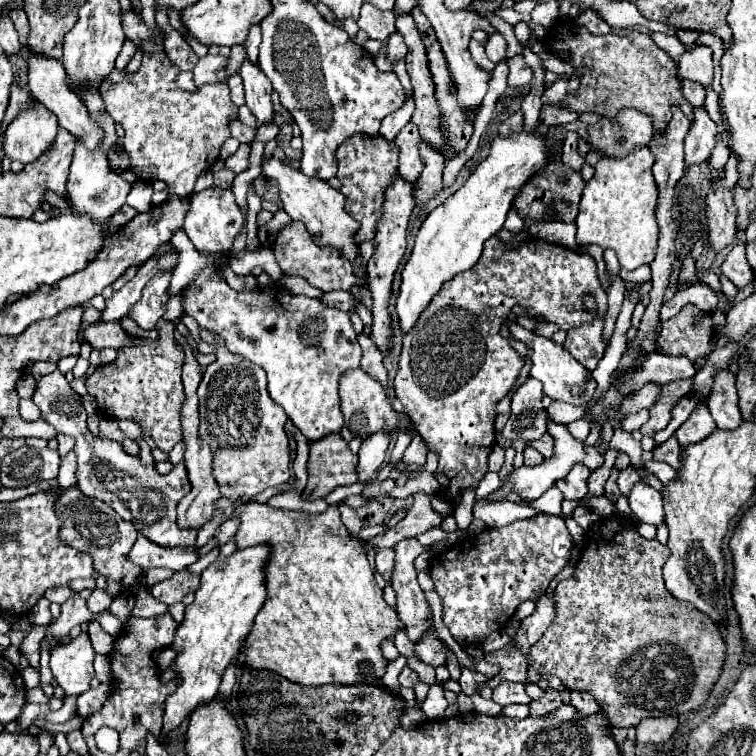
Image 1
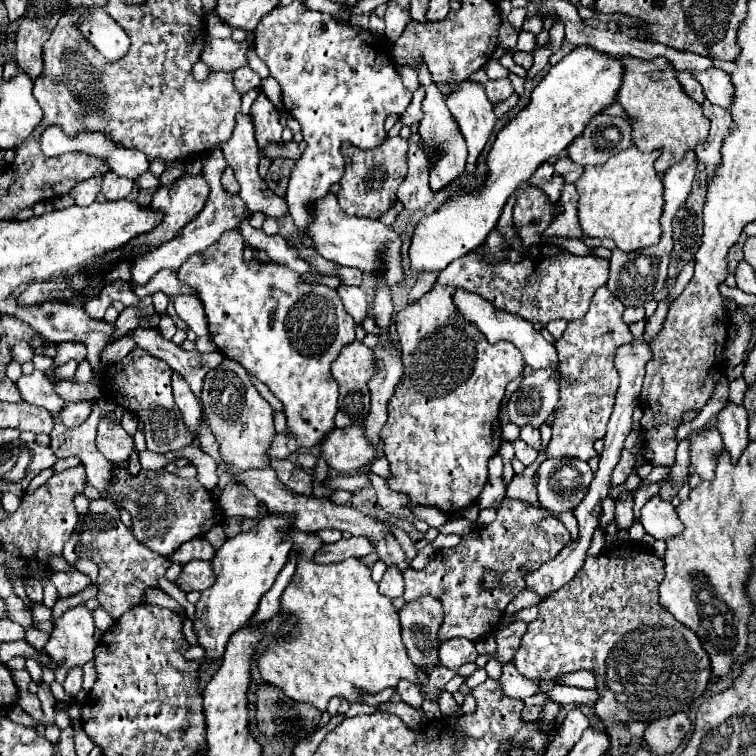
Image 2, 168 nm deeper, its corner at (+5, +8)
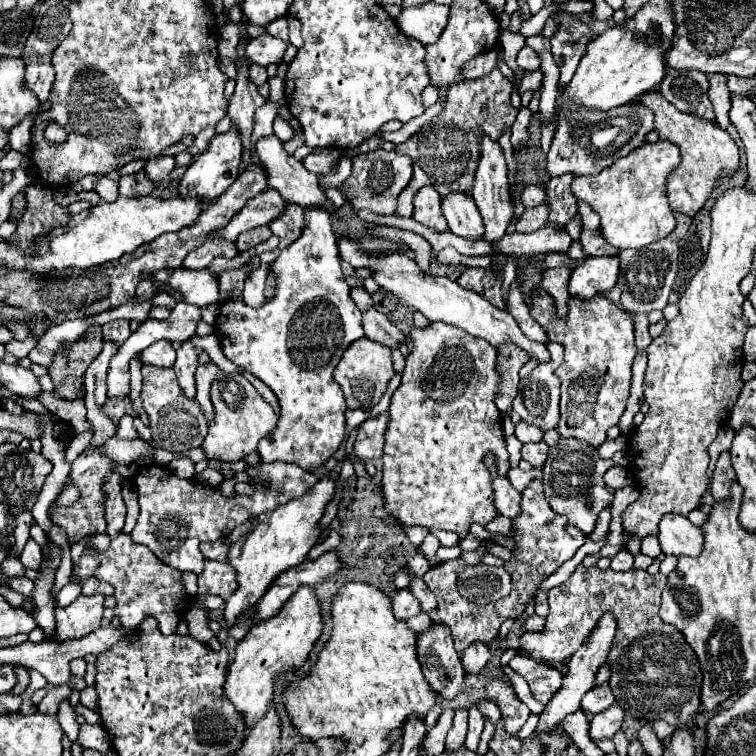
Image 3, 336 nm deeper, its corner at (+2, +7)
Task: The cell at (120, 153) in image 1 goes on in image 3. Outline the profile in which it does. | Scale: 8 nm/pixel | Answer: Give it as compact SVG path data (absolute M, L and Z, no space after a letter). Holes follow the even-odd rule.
M175 157L149 159L147 165L145 165L145 173L147 173L153 181L163 181L163 179L167 179L173 169L175 169Z

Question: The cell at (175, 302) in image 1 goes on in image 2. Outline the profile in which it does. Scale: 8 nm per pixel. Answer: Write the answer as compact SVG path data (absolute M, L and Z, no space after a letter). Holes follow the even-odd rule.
M164 312L164 314L160 314L160 324L158 324L158 330L160 330L160 334L164 336L164 338L168 338L168 340L172 340L172 336L176 334L176 326L174 326L174 320Z

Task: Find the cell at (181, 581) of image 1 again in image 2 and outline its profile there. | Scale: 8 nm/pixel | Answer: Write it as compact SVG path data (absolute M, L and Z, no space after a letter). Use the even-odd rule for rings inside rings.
M190 560L188 564L184 564L182 574L176 580L178 588L184 592L206 590L212 582L214 582L214 572L212 572L210 564L202 562L202 560Z

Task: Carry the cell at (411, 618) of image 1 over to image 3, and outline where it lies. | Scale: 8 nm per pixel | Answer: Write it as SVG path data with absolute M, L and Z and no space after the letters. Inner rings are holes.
M435 623L431 631L419 633L417 653L431 689L443 699L455 699L465 687L465 669L461 667L447 625Z

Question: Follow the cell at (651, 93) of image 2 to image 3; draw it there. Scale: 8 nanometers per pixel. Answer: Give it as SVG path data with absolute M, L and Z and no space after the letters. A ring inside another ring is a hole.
M659 93L641 95L641 103L655 111L655 131L659 133L659 137L675 143L681 149L683 161L679 169L675 169L669 175L667 197L669 197L669 205L673 211L685 213L693 219L701 211L703 203L709 199L711 191L719 185L719 181L725 177L733 177L739 171L741 167L739 147L729 137L729 133L723 131L719 125L709 123L699 117L693 119L687 113L677 111L677 107L665 101L665 97L661 97Z

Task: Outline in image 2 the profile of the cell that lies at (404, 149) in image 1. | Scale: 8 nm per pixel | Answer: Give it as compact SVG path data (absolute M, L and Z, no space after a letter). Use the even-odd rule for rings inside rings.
M412 134L408 138L408 154L406 154L406 164L408 164L408 174L404 182L398 188L398 200L404 204L408 210L418 210L424 208L428 202L432 202L434 192L428 184L428 158L420 146L420 136Z

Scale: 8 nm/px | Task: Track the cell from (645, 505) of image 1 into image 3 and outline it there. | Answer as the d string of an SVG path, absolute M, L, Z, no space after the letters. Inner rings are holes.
M669 513L661 519L659 543L665 555L699 557L703 551L703 531L687 517Z

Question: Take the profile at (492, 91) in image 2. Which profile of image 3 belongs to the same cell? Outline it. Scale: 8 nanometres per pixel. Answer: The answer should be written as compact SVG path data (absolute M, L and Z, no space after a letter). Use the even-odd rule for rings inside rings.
M497 67L485 77L461 81L447 89L441 113L431 123L423 125L411 139L395 147L397 153L403 153L413 161L413 179L397 201L397 215L413 215L413 197L425 185L433 187L441 197L451 193L471 195L481 155L481 137L489 135L493 141L499 141L503 131L515 123L517 111L511 105L511 89L511 81Z

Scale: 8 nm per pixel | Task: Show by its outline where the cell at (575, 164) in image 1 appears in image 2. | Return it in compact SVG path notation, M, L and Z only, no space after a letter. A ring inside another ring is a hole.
M546 162L538 168L538 172L534 172L534 176L528 180L528 184L534 184L534 186L542 188L546 192L546 196L550 196L550 202L558 202L566 180L564 180L562 174L558 174L554 170L552 162Z

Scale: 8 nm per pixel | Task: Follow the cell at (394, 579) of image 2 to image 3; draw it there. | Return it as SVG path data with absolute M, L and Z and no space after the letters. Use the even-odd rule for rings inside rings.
M401 589L397 597L393 597L393 613L397 621L409 621L411 617L421 613L421 607L419 601L407 589Z

